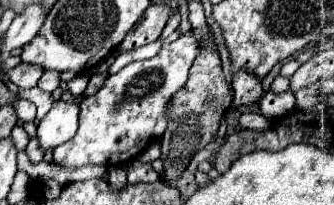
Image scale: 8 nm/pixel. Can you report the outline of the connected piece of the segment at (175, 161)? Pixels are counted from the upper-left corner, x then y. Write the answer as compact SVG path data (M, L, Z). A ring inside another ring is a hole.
M192 29L198 37L202 53L196 57L192 69L190 69L190 81L174 95L174 101L170 103L170 129L162 137L162 161L164 171L160 179L168 185L176 185L176 181L186 171L186 165L190 159L204 149L210 141L214 141L218 133L218 125L225 110L229 110L232 102L232 90L226 85L222 67L220 67L220 55L216 49L202 45L202 33ZM205 100L213 100L213 105L206 105Z

